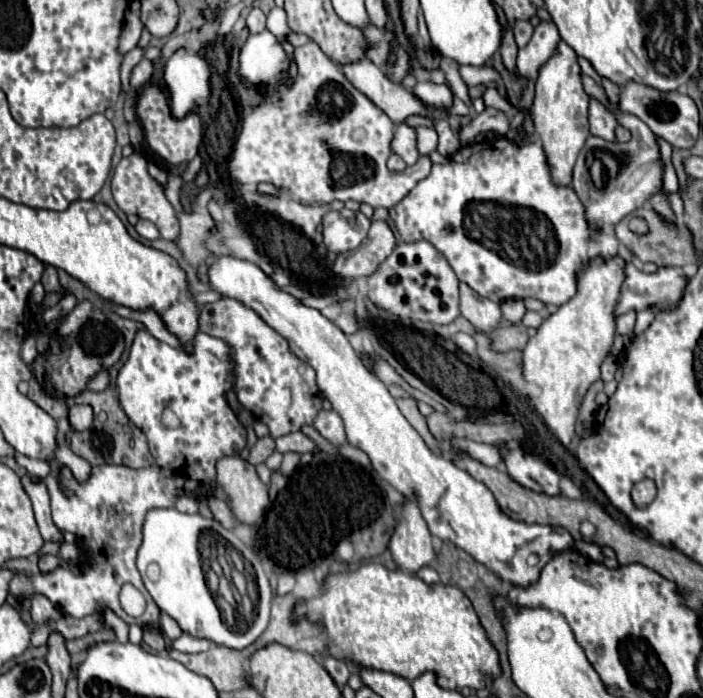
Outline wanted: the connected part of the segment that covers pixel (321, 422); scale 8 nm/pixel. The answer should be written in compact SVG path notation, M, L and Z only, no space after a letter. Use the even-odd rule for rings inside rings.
M321 411L317 415L317 421L313 423L313 427L325 437L329 439L331 443L335 445L345 445L347 439L345 439L345 429L343 429L343 421L339 417L339 413L335 411Z

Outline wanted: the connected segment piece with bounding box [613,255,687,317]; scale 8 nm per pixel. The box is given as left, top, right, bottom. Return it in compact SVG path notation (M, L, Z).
M625 255L625 279L613 317L619 317L629 309L645 309L647 305L671 309L681 299L685 281L687 277L681 267L661 267L647 275L635 267L631 257Z

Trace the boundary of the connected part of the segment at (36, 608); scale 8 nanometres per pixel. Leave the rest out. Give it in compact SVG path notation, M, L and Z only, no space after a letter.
M33 593L33 597L31 597L31 613L33 613L35 623L57 621L61 617L61 611L55 609L55 605L47 597L41 597L37 593Z

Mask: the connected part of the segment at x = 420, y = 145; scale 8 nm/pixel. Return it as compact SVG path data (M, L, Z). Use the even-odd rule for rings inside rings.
M415 127L417 133L417 149L421 155L427 155L431 151L435 151L437 147L437 133L431 127Z

